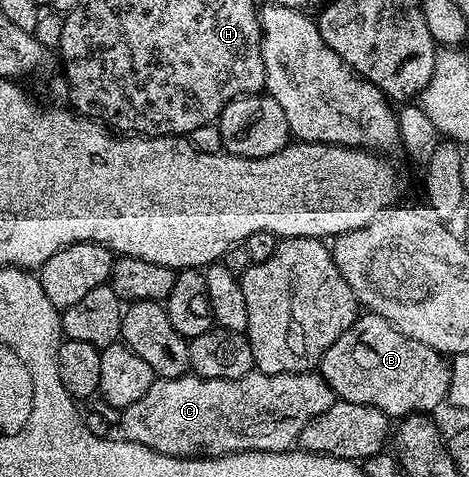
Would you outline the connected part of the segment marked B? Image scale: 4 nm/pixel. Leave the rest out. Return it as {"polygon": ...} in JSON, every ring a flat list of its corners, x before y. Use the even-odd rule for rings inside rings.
{"polygon":[[370,312,360,313,355,322,325,352,318,373,329,384,336,399,365,404,385,412,392,420,409,414,435,412,447,401,451,367,448,359,429,344,421,344,393,328,389,320]]}

